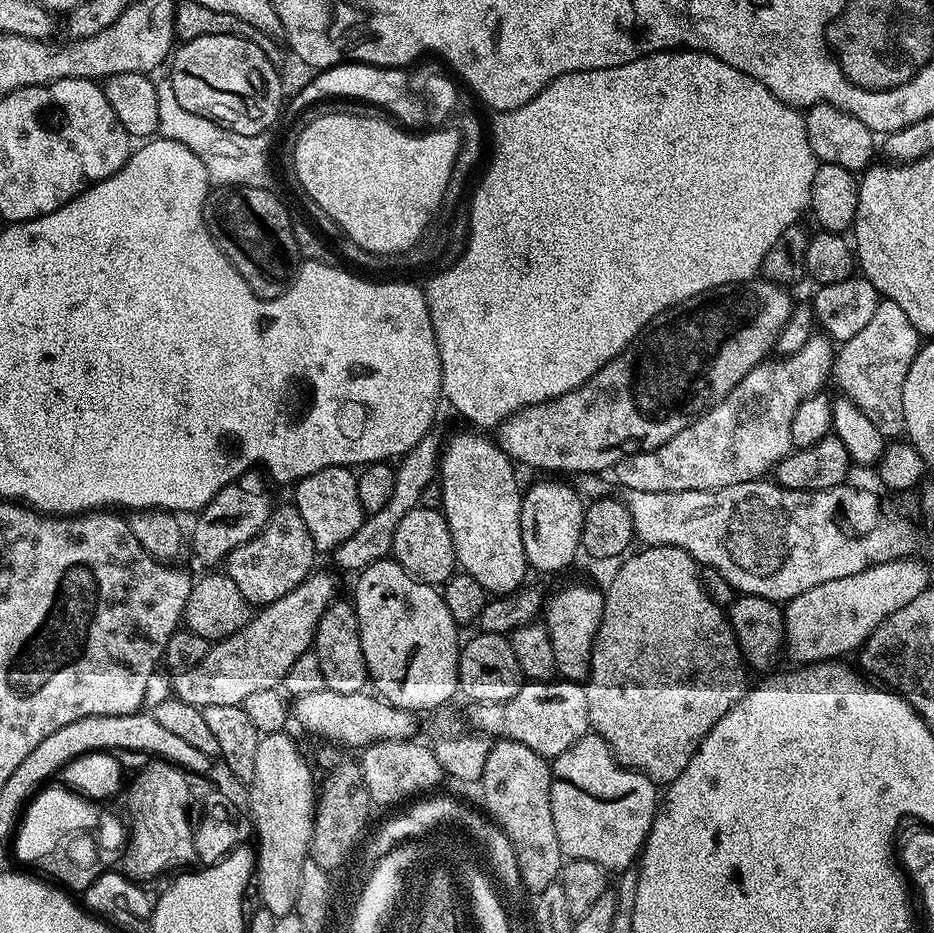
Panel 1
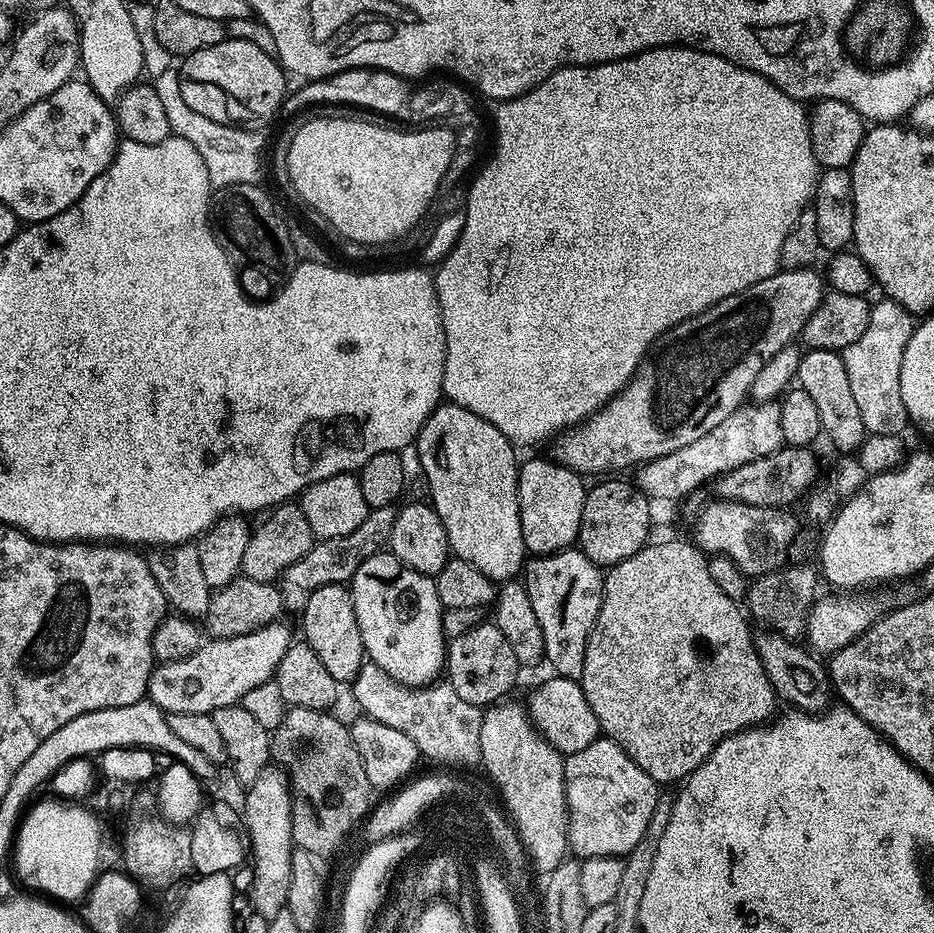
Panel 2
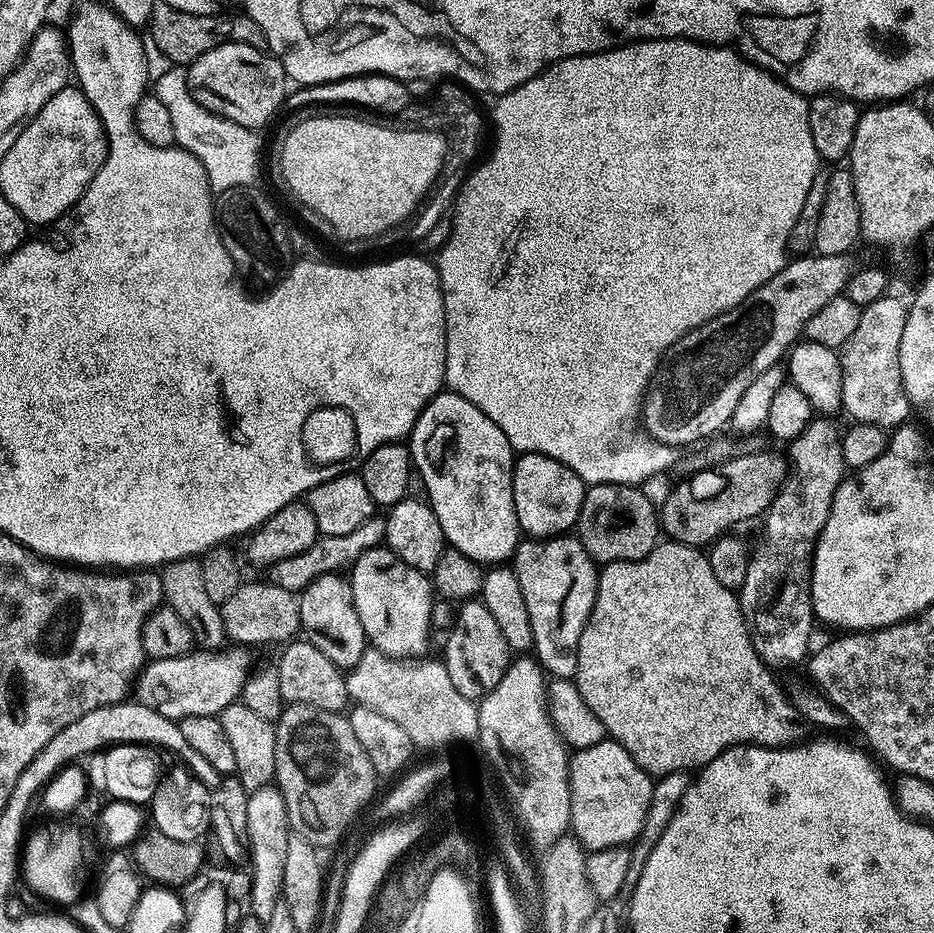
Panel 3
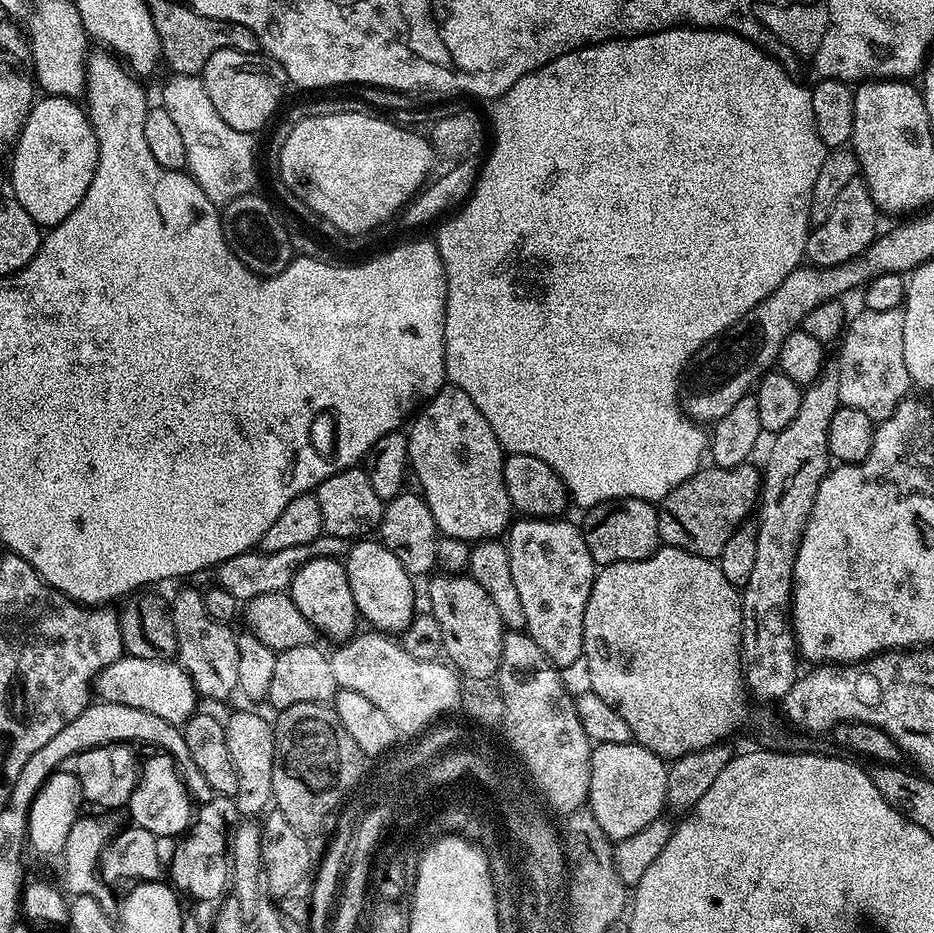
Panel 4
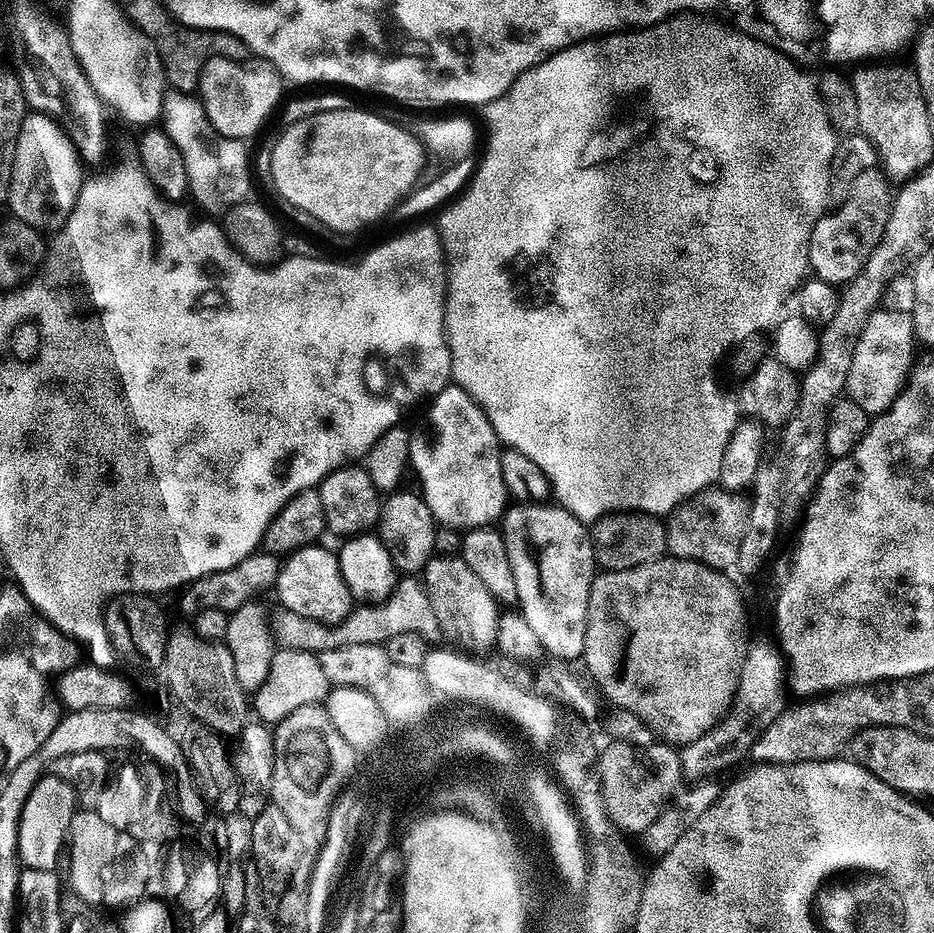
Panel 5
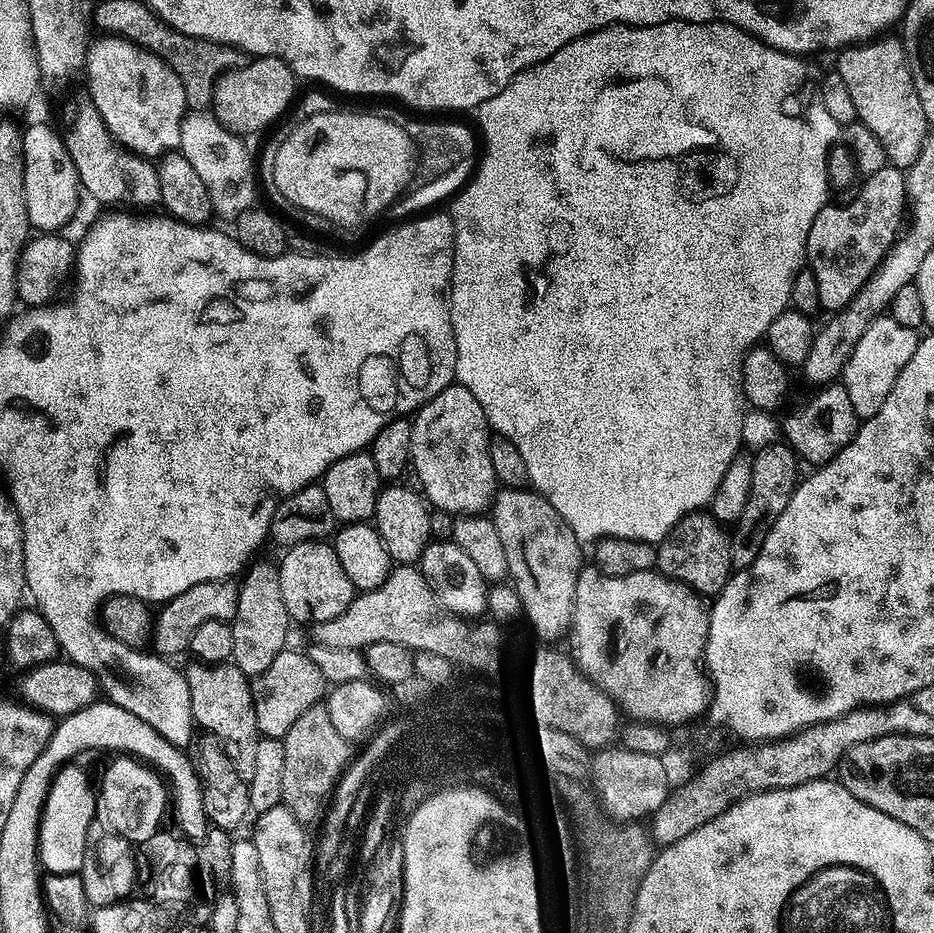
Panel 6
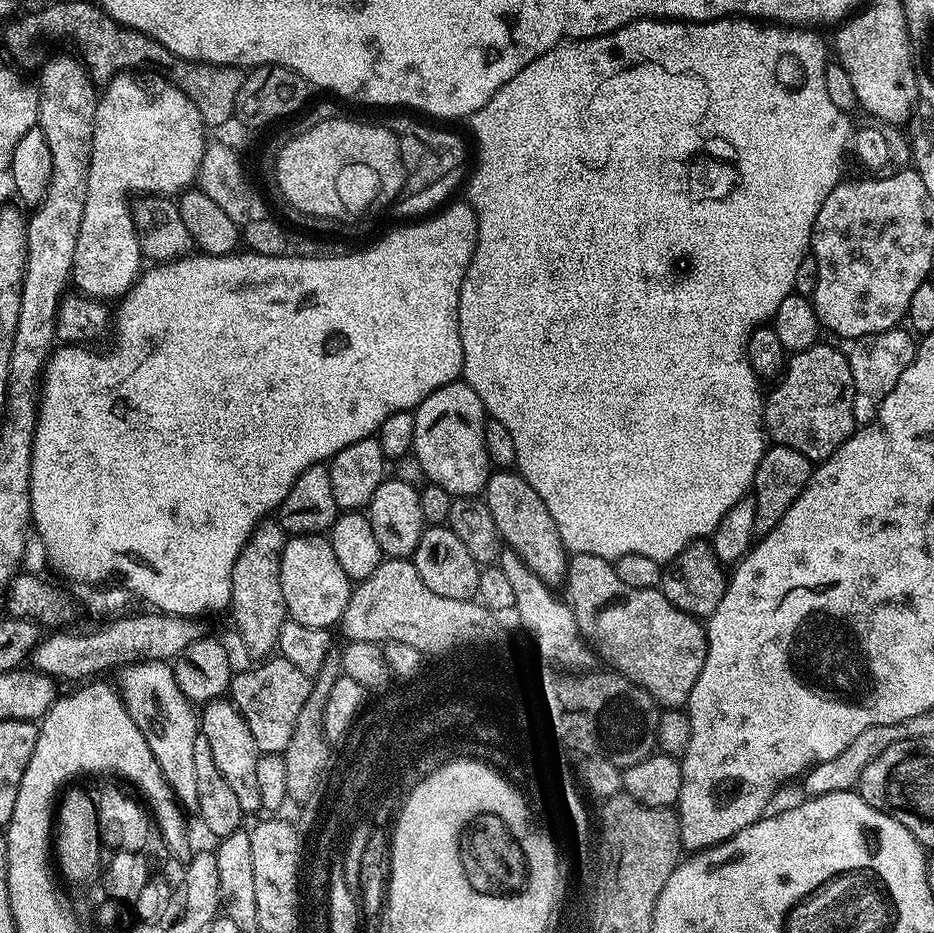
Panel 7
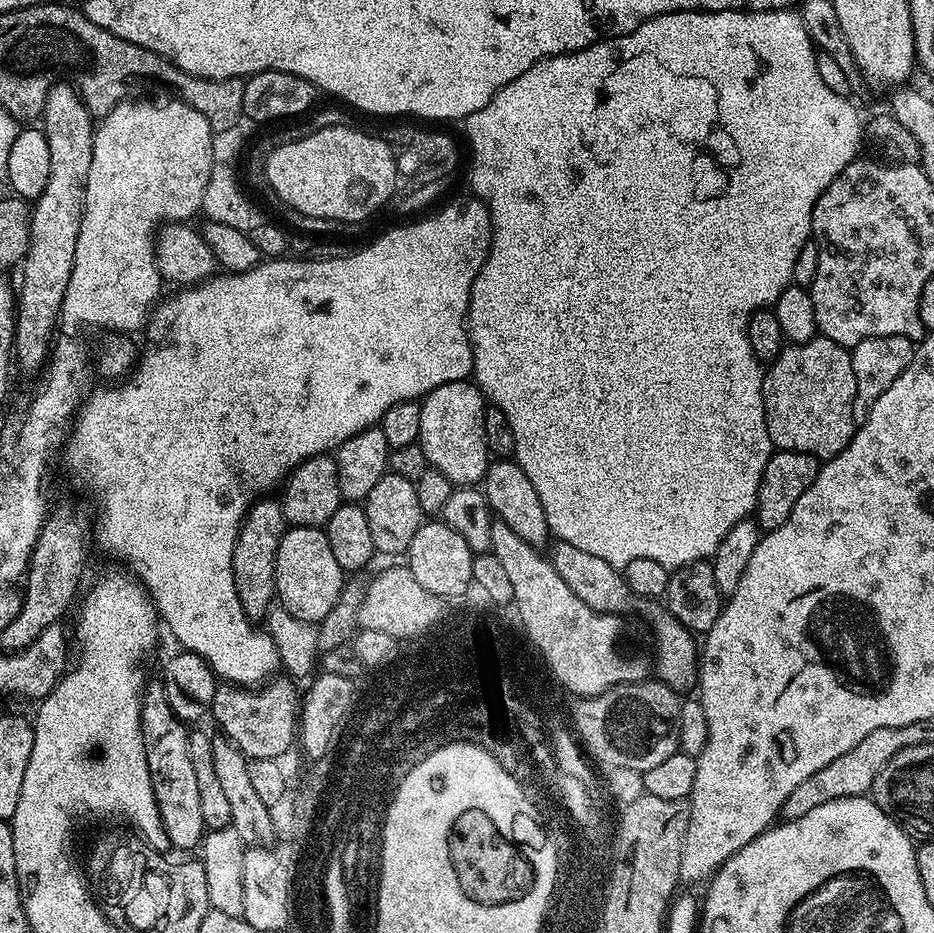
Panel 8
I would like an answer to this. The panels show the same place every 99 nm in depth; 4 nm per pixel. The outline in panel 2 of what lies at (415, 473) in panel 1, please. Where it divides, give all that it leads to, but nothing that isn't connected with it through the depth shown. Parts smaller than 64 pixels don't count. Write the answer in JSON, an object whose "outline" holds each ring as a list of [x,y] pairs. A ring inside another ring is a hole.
{"outline":[[[373,508],[366,514],[366,522],[362,526],[356,527],[351,534],[342,534],[342,538],[326,538],[325,540],[316,540],[298,562],[294,562],[284,571],[283,583],[288,583],[290,587],[297,588],[301,594],[307,594],[318,590],[318,586],[330,586],[331,584],[347,585],[352,576],[374,554],[385,551],[388,548],[388,539],[390,530],[394,530],[394,518],[397,509]]]}

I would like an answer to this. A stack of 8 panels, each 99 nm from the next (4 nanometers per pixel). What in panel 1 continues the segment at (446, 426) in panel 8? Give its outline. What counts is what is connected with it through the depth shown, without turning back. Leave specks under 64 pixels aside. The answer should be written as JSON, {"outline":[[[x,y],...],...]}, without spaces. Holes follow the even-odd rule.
{"outline":[[[476,430],[460,432],[457,436],[447,437],[440,453],[438,465],[438,488],[440,484],[440,500],[442,511],[450,538],[454,542],[456,563],[478,586],[482,586],[489,594],[505,596],[513,593],[525,583],[524,575],[530,572],[526,550],[522,546],[522,526],[520,525],[520,502],[522,484],[516,481],[517,465],[509,458],[495,439],[486,437]]]}

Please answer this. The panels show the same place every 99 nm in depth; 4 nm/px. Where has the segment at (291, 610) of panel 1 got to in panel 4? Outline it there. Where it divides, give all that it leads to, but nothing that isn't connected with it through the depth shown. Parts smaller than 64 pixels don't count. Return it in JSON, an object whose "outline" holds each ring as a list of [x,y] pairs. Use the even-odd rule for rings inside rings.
{"outline":[[[127,654],[120,656],[97,674],[94,692],[105,704],[134,706],[134,710],[146,710],[146,714],[158,714],[158,718],[177,726],[183,725],[198,708],[196,704],[198,693],[196,687],[192,685],[192,679],[172,658],[147,660]]]}

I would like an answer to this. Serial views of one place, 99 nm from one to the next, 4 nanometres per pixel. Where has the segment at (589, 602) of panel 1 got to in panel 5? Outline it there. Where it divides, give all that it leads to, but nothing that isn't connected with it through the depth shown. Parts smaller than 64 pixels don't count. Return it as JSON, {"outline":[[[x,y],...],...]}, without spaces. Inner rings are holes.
{"outline":[[[516,502],[504,509],[498,527],[506,542],[510,570],[514,570],[514,586],[518,586],[518,610],[526,622],[530,622],[534,634],[538,634],[538,645],[549,657],[579,661],[583,657],[586,642],[590,586],[598,571],[589,525],[574,518],[574,514],[555,502]]]}

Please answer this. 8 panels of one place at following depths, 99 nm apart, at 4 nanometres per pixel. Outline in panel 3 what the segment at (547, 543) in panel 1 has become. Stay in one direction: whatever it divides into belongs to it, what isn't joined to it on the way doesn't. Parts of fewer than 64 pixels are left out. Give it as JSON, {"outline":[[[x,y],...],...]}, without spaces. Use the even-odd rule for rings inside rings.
{"outline":[[[521,452],[515,457],[512,466],[512,489],[514,490],[514,510],[518,514],[521,533],[528,538],[547,538],[571,533],[578,522],[586,485],[570,466],[537,452]]]}

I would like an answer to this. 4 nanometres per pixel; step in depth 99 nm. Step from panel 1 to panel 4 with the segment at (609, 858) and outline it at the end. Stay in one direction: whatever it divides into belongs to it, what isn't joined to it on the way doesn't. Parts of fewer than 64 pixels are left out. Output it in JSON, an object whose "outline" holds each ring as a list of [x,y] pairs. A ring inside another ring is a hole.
{"outline":[[[635,742],[630,744],[598,744],[592,749],[592,765],[590,766],[590,790],[587,807],[598,818],[598,826],[615,842],[630,838],[630,834],[638,834],[650,822],[661,819],[668,802],[668,764],[664,757],[646,750]]]}

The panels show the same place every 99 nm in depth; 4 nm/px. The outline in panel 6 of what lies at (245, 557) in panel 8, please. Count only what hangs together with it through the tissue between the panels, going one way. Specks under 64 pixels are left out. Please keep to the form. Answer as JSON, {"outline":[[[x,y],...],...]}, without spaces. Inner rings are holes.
{"outline":[[[268,560],[249,563],[243,569],[243,576],[244,581],[238,584],[238,610],[230,622],[234,634],[234,650],[230,660],[245,676],[255,678],[262,674],[262,670],[266,670],[266,666],[270,666],[270,662],[274,662],[274,658],[278,658],[278,654],[289,643],[290,617],[286,602],[282,602],[280,570],[273,561],[272,564]]]}

